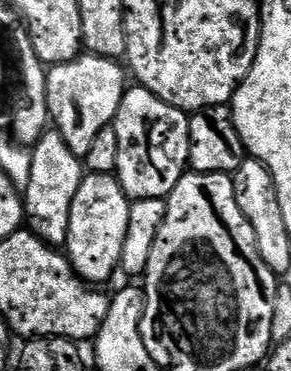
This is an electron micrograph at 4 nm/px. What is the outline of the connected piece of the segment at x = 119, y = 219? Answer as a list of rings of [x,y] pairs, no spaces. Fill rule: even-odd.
[[[87,174],[72,201],[72,217],[68,217],[68,237],[64,254],[80,278],[91,285],[106,285],[119,270],[124,253],[124,237],[128,234],[130,198],[114,175]]]

